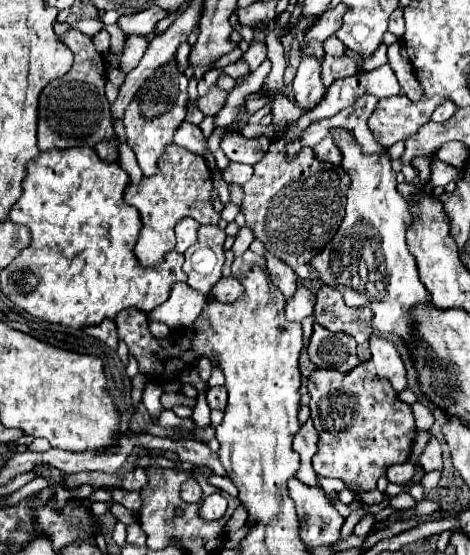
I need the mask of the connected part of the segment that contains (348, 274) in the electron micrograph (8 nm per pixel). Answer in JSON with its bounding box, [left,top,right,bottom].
[312,129,430,345]

